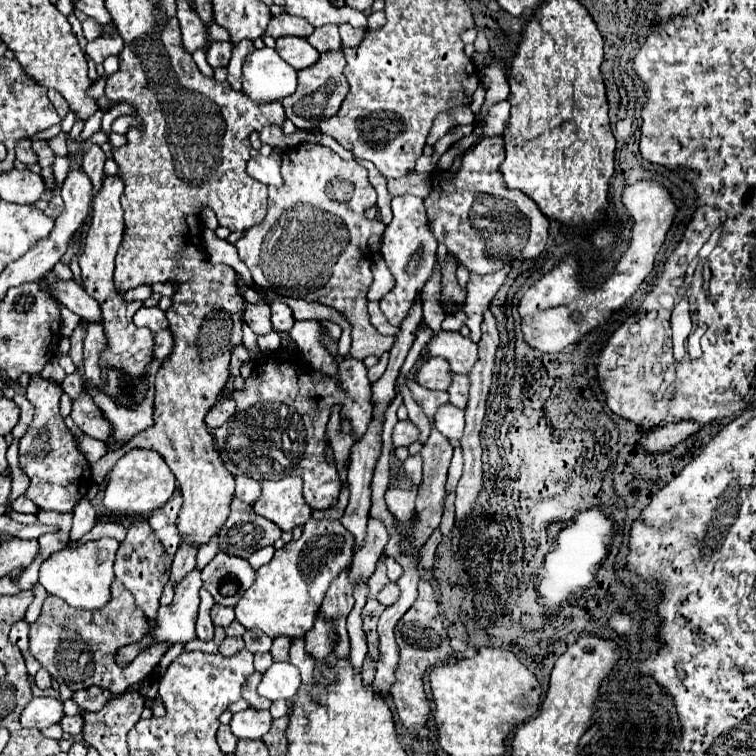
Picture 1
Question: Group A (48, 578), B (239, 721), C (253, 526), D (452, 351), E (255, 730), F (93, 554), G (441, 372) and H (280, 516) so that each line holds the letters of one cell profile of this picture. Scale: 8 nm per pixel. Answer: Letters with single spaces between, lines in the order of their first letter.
A F
B E
C
D
G
H

